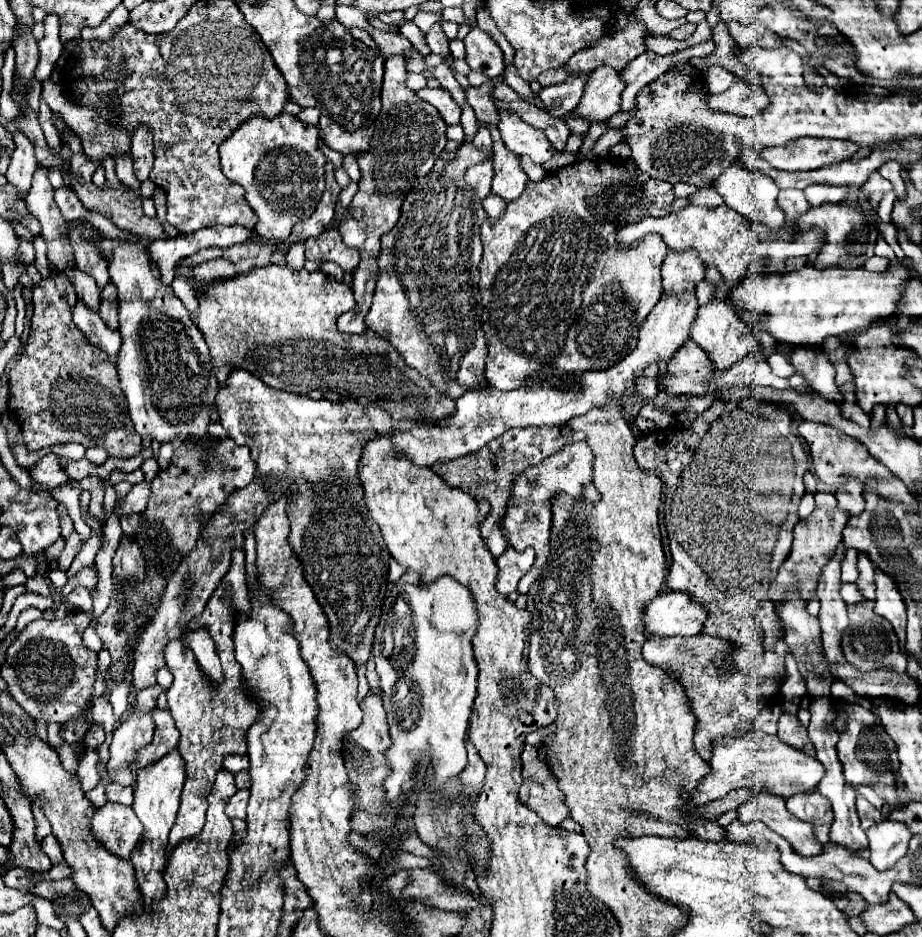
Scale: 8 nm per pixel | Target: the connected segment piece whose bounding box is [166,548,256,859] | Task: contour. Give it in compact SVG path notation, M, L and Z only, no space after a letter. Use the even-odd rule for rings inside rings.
M233 549L230 571L224 575L222 585L212 593L210 601L206 603L200 617L188 623L188 629L194 631L198 627L208 627L218 657L224 667L224 683L220 687L212 687L204 675L200 675L198 663L188 651L188 647L182 645L182 641L172 641L166 647L166 665L170 667L170 673L174 675L172 687L166 691L170 713L176 721L176 727L180 731L180 743L178 753L186 761L186 783L182 789L180 809L176 823L170 831L170 843L166 847L166 859L170 859L172 851L186 839L192 839L200 833L204 825L204 815L208 809L206 797L212 789L216 773L222 769L224 759L230 755L246 755L248 745L244 743L244 731L252 725L252 719L256 719L256 703L248 703L248 695L240 691L240 665L234 659L234 643L232 643L232 615L228 615L228 603L224 599L232 599L238 607L236 611L248 609L248 587L246 587L246 569L244 569L244 550Z

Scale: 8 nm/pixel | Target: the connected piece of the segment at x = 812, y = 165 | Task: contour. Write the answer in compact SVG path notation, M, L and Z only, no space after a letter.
M804 137L780 147L762 149L762 157L782 171L810 171L850 159L860 147L842 139Z

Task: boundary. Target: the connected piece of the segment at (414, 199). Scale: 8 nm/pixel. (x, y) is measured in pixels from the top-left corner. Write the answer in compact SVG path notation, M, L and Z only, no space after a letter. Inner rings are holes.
M472 143L460 145L442 171L432 169L428 175L420 177L418 189L412 189L404 197L398 223L384 235L384 239L380 239L382 249L376 257L378 281L374 303L366 315L366 327L384 335L400 351L406 365L428 377L432 385L450 399L458 399L484 381L488 359L488 343L480 321L484 305L478 289L478 265L482 257L480 227L486 221L486 211L482 209L482 199L476 193L448 193L448 179L456 185L464 185L466 169L482 159L486 159L486 155Z

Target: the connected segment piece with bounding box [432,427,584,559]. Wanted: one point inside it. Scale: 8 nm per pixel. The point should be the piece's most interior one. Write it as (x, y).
(489, 474)

